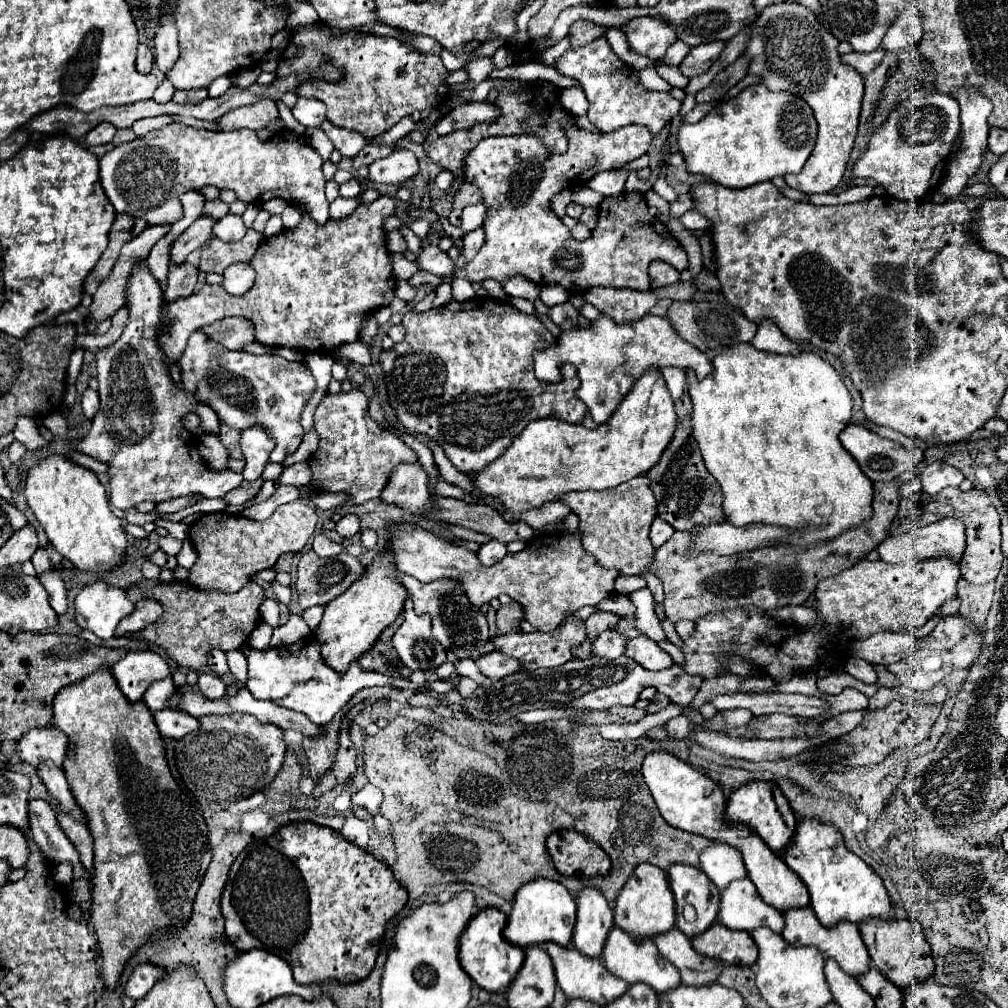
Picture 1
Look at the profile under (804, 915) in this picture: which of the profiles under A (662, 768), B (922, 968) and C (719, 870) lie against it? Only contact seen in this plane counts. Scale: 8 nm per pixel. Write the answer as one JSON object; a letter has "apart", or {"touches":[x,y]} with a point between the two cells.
{"A":{"touches":[795,907]},"B":{"touches":[864,944]},"C":"apart"}

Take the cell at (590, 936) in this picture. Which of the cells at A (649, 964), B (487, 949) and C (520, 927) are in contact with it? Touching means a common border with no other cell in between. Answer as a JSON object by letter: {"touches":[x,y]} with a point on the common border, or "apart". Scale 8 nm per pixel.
{"A":{"touches":[606,939]},"B":"apart","C":{"touches":[574,921]}}

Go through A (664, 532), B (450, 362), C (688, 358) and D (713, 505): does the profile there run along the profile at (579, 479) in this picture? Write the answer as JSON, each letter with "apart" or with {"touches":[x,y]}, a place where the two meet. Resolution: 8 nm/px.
{"A":"apart","B":{"touches":[521,432]},"C":{"touches":[629,392]},"D":{"touches":[670,439]}}

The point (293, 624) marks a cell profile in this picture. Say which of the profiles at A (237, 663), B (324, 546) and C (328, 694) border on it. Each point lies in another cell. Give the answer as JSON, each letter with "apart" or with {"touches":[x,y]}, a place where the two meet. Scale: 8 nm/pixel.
{"A":"apart","B":"apart","C":{"touches":[291,643]}}

